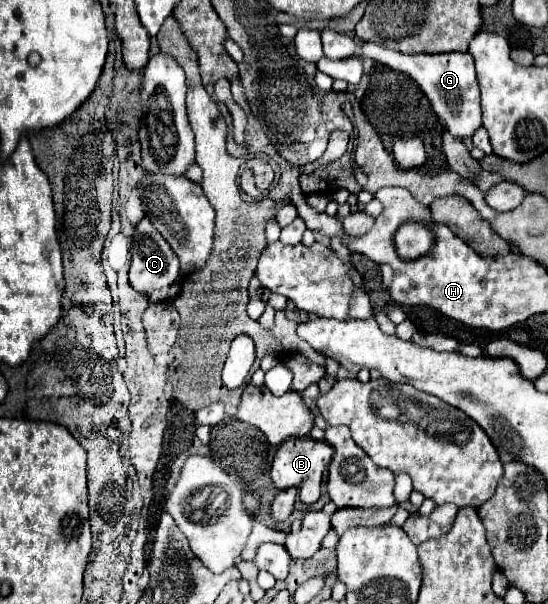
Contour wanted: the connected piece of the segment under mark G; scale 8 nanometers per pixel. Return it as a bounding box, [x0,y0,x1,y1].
[321,29,481,137]

